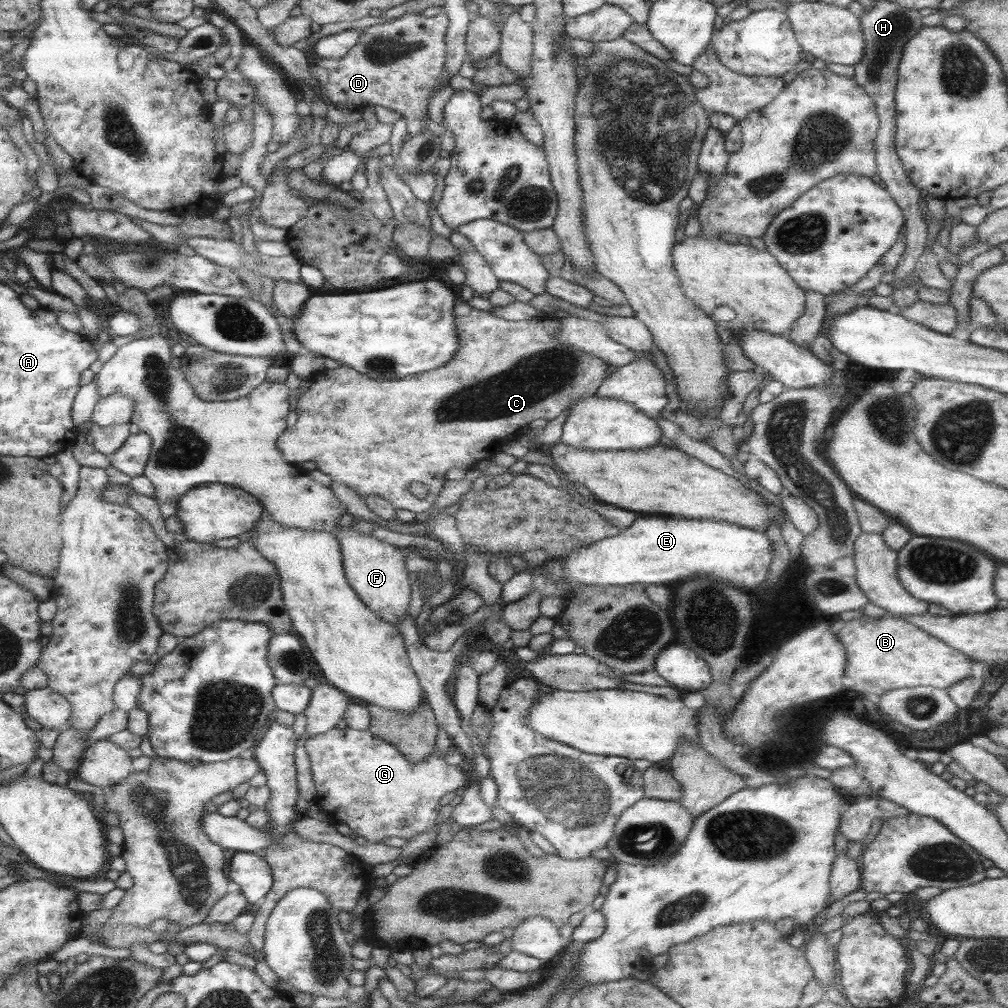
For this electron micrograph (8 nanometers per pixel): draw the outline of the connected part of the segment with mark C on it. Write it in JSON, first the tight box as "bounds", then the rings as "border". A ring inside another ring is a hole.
{"bounds":[275,309,608,513],"border":[[[471,309],[468,314],[454,317],[455,330],[458,338],[458,349],[453,358],[444,364],[441,368],[428,370],[427,372],[416,373],[407,378],[401,378],[389,382],[389,380],[369,380],[360,372],[353,370],[345,365],[340,365],[335,369],[322,368],[311,380],[309,390],[303,392],[297,398],[295,424],[285,427],[283,432],[276,438],[275,448],[287,463],[298,466],[302,462],[312,462],[316,470],[323,472],[332,482],[343,484],[350,488],[359,499],[375,496],[387,501],[393,509],[408,510],[417,513],[429,511],[433,508],[433,502],[436,500],[439,492],[442,490],[444,478],[450,468],[461,468],[468,470],[474,464],[481,460],[489,460],[501,447],[503,442],[507,442],[511,436],[516,436],[532,420],[544,418],[553,420],[563,410],[569,408],[576,400],[596,394],[597,387],[603,382],[605,369],[608,367],[605,360],[581,352],[578,348],[571,345],[560,344],[558,339],[558,330],[560,329],[559,318],[541,318],[539,316],[531,317],[525,320],[505,320],[499,318],[489,311]],[[412,482],[418,482],[423,487],[427,487],[427,494],[420,501],[415,500],[408,493],[409,485]]]}

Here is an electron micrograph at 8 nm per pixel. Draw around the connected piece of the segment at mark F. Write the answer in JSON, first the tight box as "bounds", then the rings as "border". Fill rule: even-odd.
{"bounds":[334,527,411,628],"border":[[[350,527],[334,531],[339,539],[341,562],[347,584],[359,597],[359,601],[373,614],[397,628],[404,617],[411,594],[409,572],[404,567],[404,556],[397,547],[377,540],[374,536],[355,532]]]}

